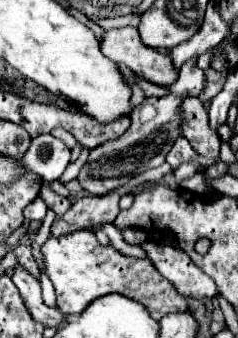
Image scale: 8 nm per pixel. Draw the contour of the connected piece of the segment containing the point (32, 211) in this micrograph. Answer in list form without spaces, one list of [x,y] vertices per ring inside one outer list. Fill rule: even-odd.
[[[37,198],[31,206],[25,208],[25,218],[27,220],[43,220],[45,218],[45,212],[47,212],[47,204],[43,202],[43,198]]]

